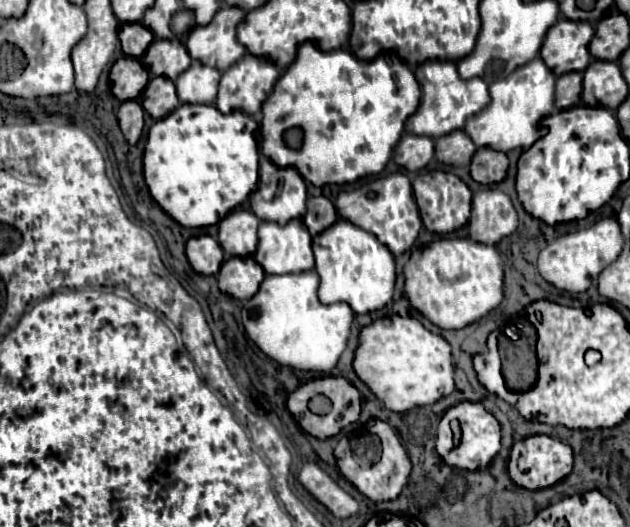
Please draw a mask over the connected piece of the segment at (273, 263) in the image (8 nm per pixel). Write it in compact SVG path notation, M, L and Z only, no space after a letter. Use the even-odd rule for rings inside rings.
M293 219L287 225L277 225L277 223L267 223L263 221L259 225L259 245L255 251L255 261L267 271L267 273L301 273L309 271L315 267L313 251L311 251L311 235L307 227L303 227L301 219Z

